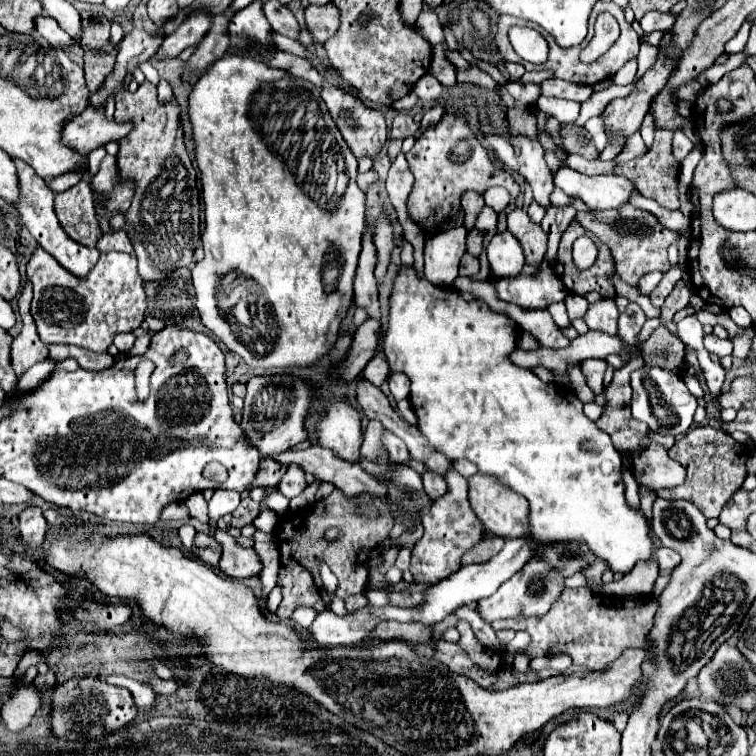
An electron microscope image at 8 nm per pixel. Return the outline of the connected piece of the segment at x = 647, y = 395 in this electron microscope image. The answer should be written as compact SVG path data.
M643 365L641 369L631 373L631 387L633 387L633 401L631 401L633 417L647 423L653 433L673 435L675 439L679 439L693 425L697 399L689 393L679 373L657 365Z

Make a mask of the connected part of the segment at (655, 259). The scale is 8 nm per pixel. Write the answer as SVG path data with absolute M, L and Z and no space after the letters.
M623 203L619 209L587 209L575 215L575 221L597 235L605 245L609 245L615 265L617 265L617 277L625 281L627 285L637 285L637 281L651 273L651 271L669 271L669 259L667 249L679 241L679 233L663 227L659 219L649 213L631 207L629 203Z

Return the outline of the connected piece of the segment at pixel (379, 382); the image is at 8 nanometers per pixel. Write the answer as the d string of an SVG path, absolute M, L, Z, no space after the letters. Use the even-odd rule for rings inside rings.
M379 331L379 339L377 339L379 343L377 343L377 351L375 351L375 355L371 357L371 361L365 365L365 369L363 369L363 377L365 379L369 379L375 387L383 387L383 383L387 381L387 377L389 377L389 367L387 367L387 359L385 359L385 355L381 353L381 341L383 341L383 331Z

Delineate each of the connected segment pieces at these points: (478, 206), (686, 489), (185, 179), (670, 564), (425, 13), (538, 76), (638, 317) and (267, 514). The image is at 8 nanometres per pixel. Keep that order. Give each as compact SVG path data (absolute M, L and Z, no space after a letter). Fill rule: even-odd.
M465 193L463 195L463 201L461 201L461 205L463 205L463 211L465 211L465 219L463 219L463 225L465 225L465 229L467 231L471 231L471 229L475 229L475 221L477 221L477 215L481 213L481 209L483 209L483 195L479 195L479 193Z
M701 425L691 429L683 439L679 439L671 449L669 457L679 461L687 469L687 479L677 489L667 489L657 493L665 499L685 499L691 501L707 519L719 517L725 503L731 499L731 495L741 489L747 471L747 451L743 445L739 445L729 433L723 433L721 429L713 429L709 425Z
M145 81L135 93L121 89L115 95L115 105L115 121L133 125L131 133L117 141L117 167L125 181L135 181L137 189L131 207L125 213L113 213L109 225L129 235L143 281L161 281L165 273L189 265L199 245L197 173L183 145L175 99L161 107L157 103L157 89Z
M657 547L655 557L659 563L659 569L673 569L679 563L679 555L671 549L665 549L665 547Z
M423 9L421 15L417 17L417 27L421 29L421 33L425 33L425 39L435 45L435 43L441 43L441 45L447 45L445 43L445 35L443 35L443 25L441 21L437 19L437 13L429 11L429 9Z
M533 71L533 73L525 73L521 79L517 79L517 81L521 81L521 83L541 83L541 81L545 81L545 79L551 79L551 73L549 71Z
M635 303L627 305L625 313L619 315L619 337L625 337L625 341L635 345L635 335L641 331L645 321L647 321L647 317L639 305L635 305Z
M263 509L261 515L253 521L253 525L257 529L261 529L261 531L273 531L275 523L277 523L277 515L273 511L269 511L269 509Z

